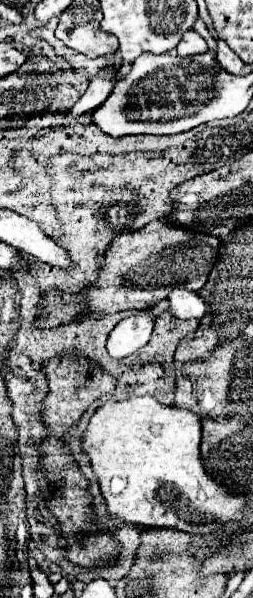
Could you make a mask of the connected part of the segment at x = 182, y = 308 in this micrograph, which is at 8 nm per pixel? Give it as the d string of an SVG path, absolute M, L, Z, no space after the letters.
M173 289L167 301L169 301L171 313L177 319L203 319L207 309L197 293L185 291L185 289Z

